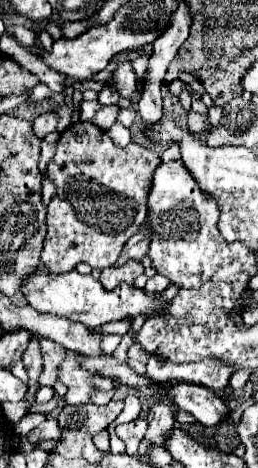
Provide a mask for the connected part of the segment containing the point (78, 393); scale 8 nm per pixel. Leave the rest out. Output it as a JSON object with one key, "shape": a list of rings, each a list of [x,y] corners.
{"shape":[[[66,351],[66,359],[58,365],[58,381],[62,381],[68,387],[66,401],[70,405],[88,403],[92,389],[112,389],[114,387],[110,379],[84,369],[82,361],[84,361],[82,353]]]}

